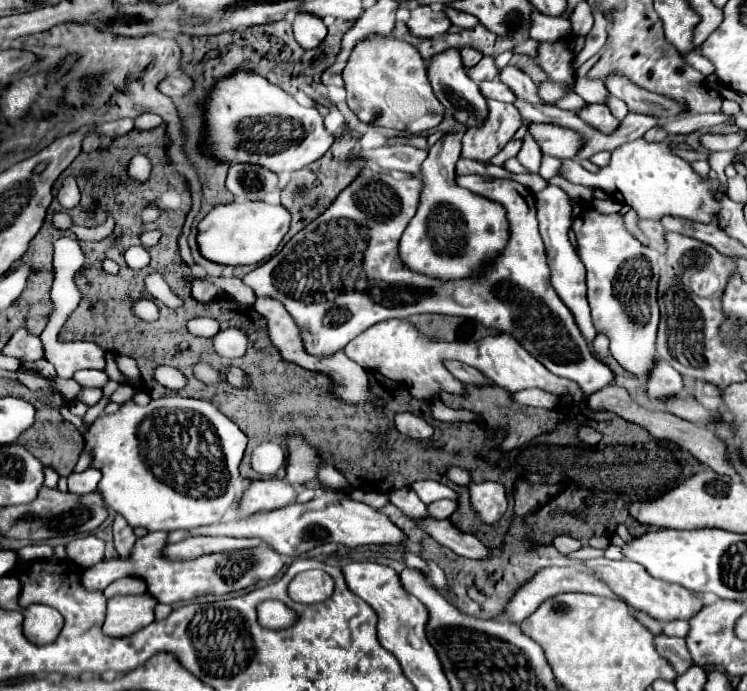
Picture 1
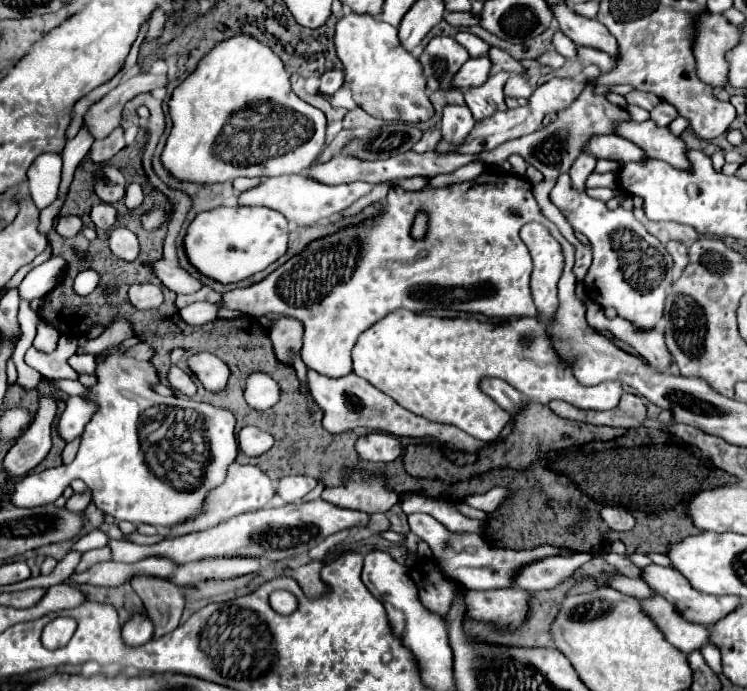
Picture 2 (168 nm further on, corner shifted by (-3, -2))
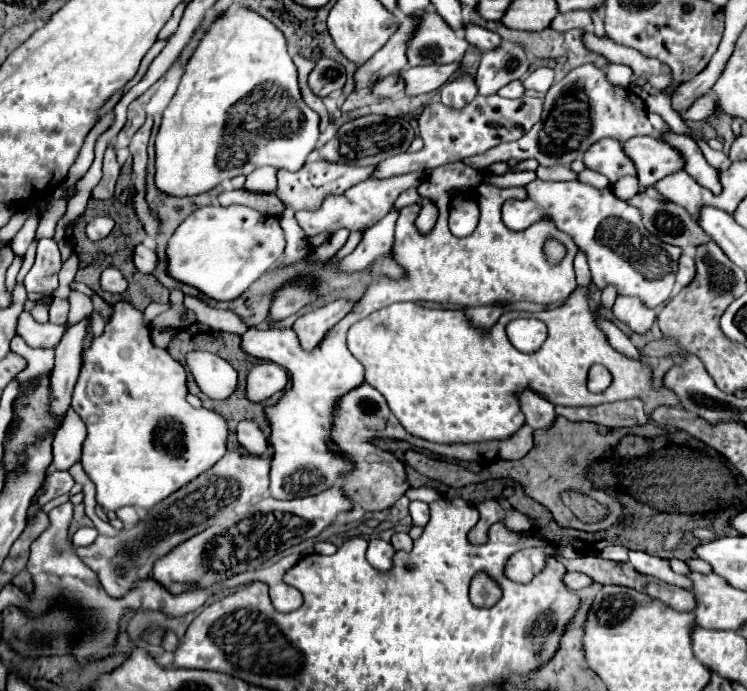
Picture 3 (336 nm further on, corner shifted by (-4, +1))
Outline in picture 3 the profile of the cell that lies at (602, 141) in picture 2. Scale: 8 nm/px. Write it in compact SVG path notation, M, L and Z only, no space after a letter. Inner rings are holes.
M634 136L622 144L624 154L634 162L640 188L654 186L660 178L682 170L682 156L656 136Z

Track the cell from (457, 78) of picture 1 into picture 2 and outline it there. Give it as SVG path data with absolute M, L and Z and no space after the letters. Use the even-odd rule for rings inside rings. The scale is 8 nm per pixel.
M433 37L419 57L427 87L431 91L439 87L449 87L453 75L467 59L467 49L461 47L453 37Z

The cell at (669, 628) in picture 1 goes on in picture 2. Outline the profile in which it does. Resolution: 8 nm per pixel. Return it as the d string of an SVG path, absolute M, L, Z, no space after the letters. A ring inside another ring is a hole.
M707 645L707 647L701 649L701 653L703 653L707 665L709 665L715 673L721 673L721 653L719 653L719 649L713 647L713 645Z

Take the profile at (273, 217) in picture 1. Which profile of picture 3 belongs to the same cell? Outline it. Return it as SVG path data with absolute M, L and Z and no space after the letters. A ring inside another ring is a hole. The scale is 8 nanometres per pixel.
M204 206L194 210L168 240L168 272L172 278L190 284L216 300L234 300L260 278L266 270L274 268L284 256L284 230L276 216L264 216L248 206Z

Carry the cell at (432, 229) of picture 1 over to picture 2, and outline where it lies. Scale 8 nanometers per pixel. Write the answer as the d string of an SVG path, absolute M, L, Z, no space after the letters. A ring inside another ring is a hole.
M467 105L443 107L443 139L447 139L449 143L463 143L473 125L475 119Z

